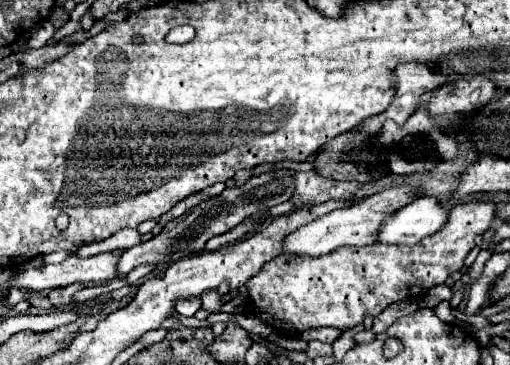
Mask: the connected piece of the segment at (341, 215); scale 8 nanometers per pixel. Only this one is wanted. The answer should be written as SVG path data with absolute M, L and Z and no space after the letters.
M392 186L388 190L382 190L380 194L368 196L366 200L362 200L358 204L334 210L330 214L324 214L318 220L304 224L296 232L288 234L282 242L282 256L320 258L328 252L334 252L336 248L342 248L342 246L368 246L376 240L378 226L390 212L396 212L402 206L416 200L416 196L412 196L412 194L414 194L414 190L410 186Z

